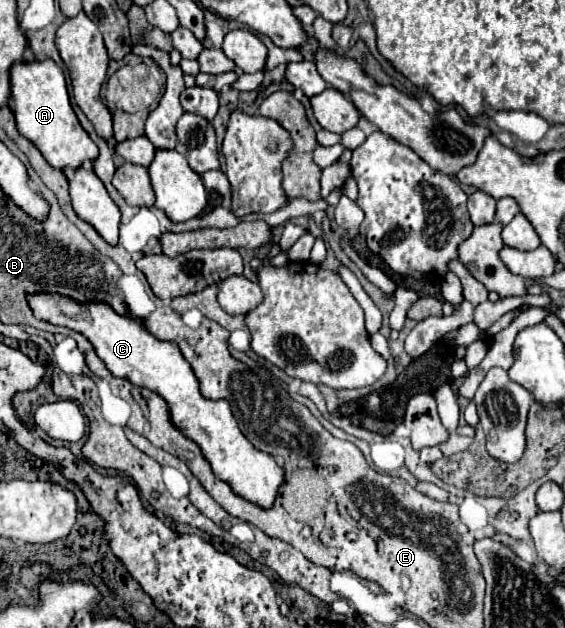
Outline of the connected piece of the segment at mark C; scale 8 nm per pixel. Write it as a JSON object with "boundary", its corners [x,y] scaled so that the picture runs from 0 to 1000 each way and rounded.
{"boundary":[[[87,465],[48,468],[48,481],[69,510],[143,529],[165,548],[172,567],[186,576],[200,599],[278,624],[296,640],[306,675],[331,697],[356,710],[356,720],[370,732],[381,758],[405,768],[416,787],[458,803],[462,809],[483,806],[490,780],[501,771],[501,745],[483,732],[480,723],[458,720],[430,694],[402,637],[366,637],[356,631],[352,605],[310,545],[288,545],[274,538],[239,506],[207,500],[189,481],[136,481],[133,475]]]}

